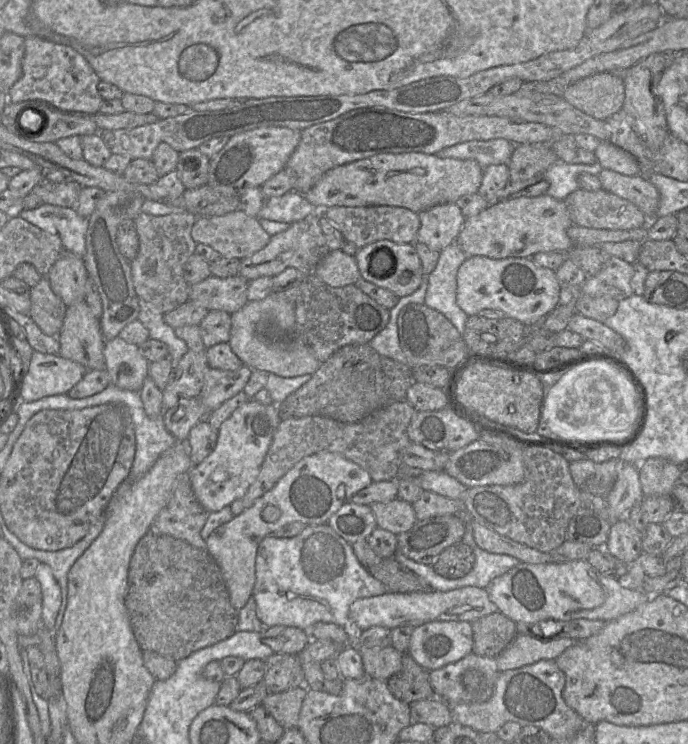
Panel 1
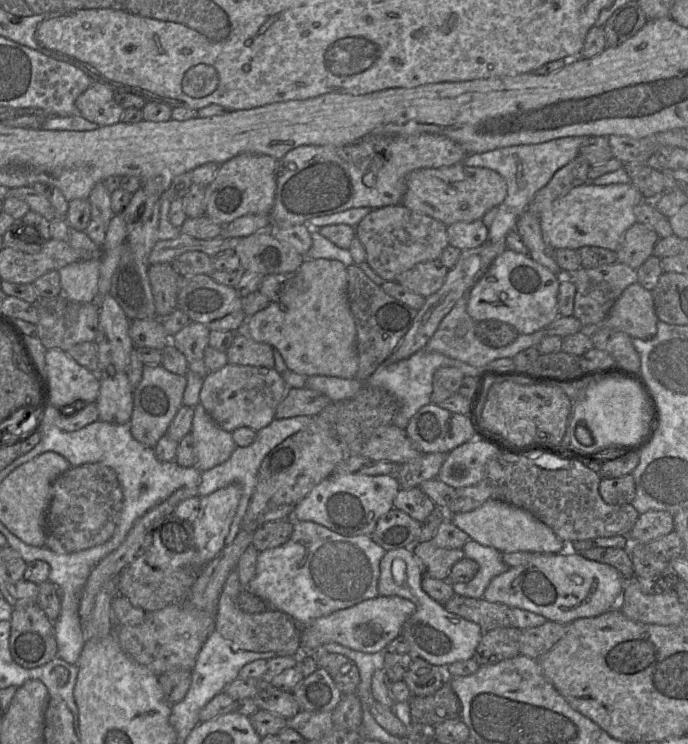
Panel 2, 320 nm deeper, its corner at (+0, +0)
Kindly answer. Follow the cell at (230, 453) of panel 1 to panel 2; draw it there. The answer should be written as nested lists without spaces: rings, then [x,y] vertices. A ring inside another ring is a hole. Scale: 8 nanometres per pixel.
[[[229,484],[199,498],[199,511],[193,522],[194,545],[203,568],[225,546],[242,490],[239,484]]]

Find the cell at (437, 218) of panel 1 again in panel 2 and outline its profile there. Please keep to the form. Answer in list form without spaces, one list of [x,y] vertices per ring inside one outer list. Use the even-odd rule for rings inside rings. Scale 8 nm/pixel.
[[[481,219],[447,226],[448,243],[460,250],[476,248],[488,241],[488,227]]]

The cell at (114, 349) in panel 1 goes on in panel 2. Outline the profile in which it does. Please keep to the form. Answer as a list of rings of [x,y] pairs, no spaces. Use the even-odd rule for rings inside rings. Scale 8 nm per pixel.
[[[145,365],[142,378],[133,388],[133,411],[129,422],[132,436],[141,444],[154,448],[178,410],[184,405],[183,395],[187,385],[186,375],[174,374],[161,365]]]

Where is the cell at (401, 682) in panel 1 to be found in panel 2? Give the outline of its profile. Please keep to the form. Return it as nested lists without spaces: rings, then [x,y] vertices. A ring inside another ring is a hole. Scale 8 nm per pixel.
[[[449,683],[428,696],[412,696],[404,710],[414,724],[433,728],[447,720],[461,719],[461,702]]]

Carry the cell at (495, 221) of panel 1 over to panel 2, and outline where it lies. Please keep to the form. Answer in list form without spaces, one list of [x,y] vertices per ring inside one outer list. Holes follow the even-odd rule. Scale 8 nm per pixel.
[[[586,182],[554,200],[538,215],[541,230],[555,250],[597,246],[617,251],[626,230],[637,222],[634,208],[643,200],[641,193],[630,182],[609,185]]]

